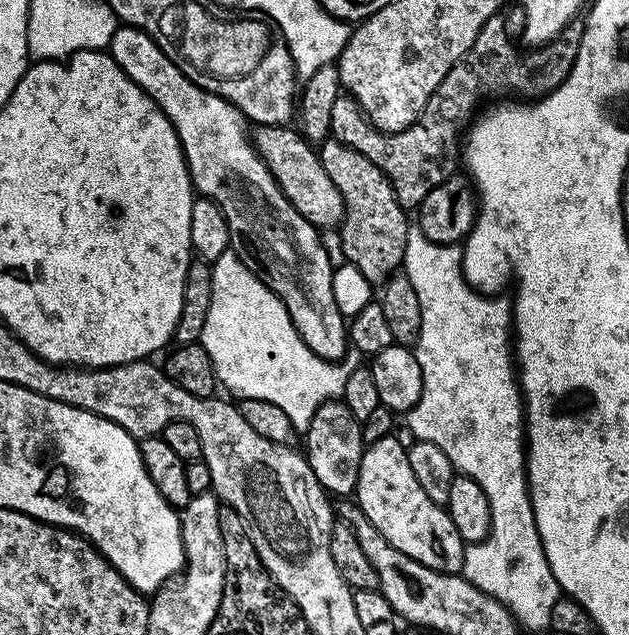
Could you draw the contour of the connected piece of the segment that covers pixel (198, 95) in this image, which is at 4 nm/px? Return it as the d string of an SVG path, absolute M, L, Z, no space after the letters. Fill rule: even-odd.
M118 27L107 52L115 59L115 63L119 63L121 70L165 112L167 119L173 124L194 190L200 196L214 201L227 219L229 244L233 254L281 300L283 307L287 307L287 315L291 315L291 323L295 323L303 343L307 343L307 347L311 347L311 351L315 351L319 359L336 362L342 360L346 356L345 348L348 350L351 342L347 332L347 318L340 313L332 291L334 269L328 262L321 233L284 197L279 183L268 170L267 163L258 155L250 130L245 130L246 117L231 102L191 83L191 79L187 79L187 75L183 75L183 71L179 71L179 67L175 67L175 63L171 63L167 55L163 55L160 47L143 29Z

